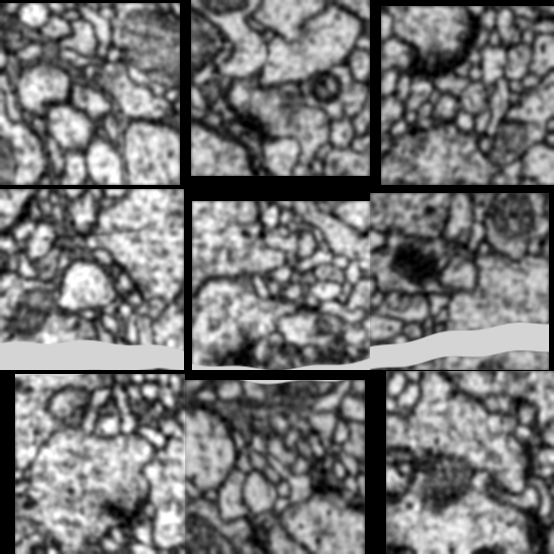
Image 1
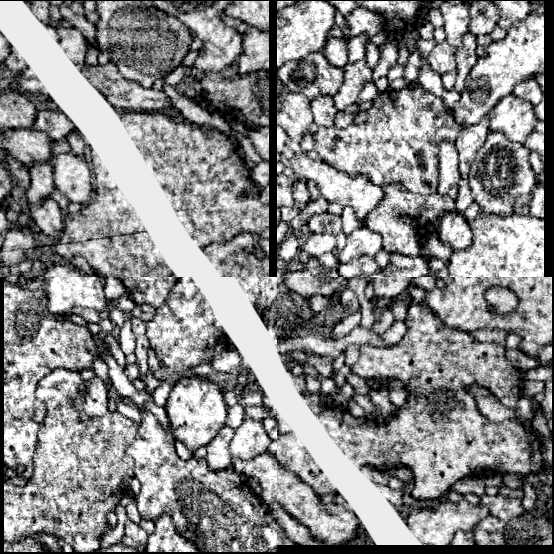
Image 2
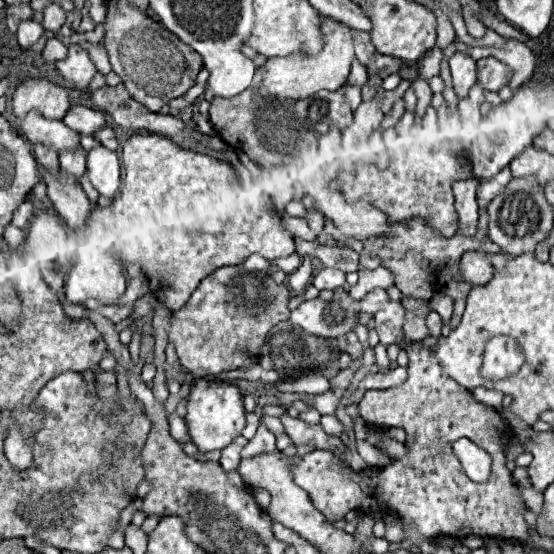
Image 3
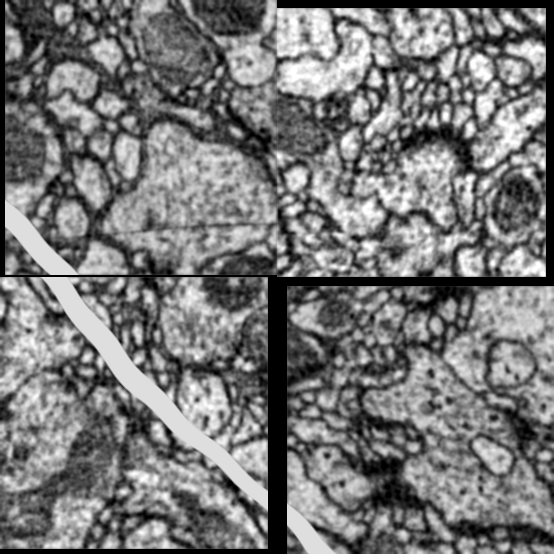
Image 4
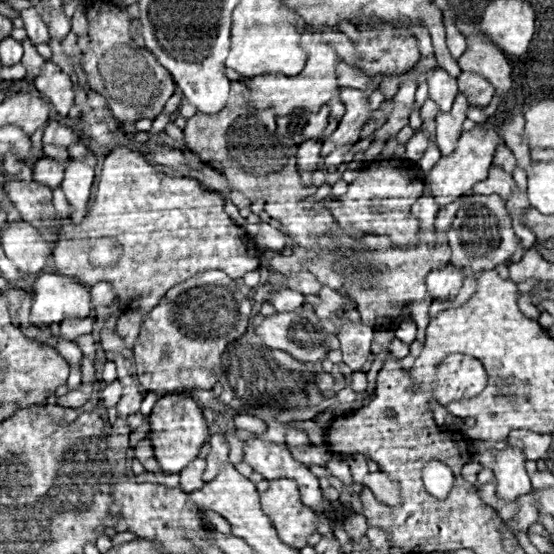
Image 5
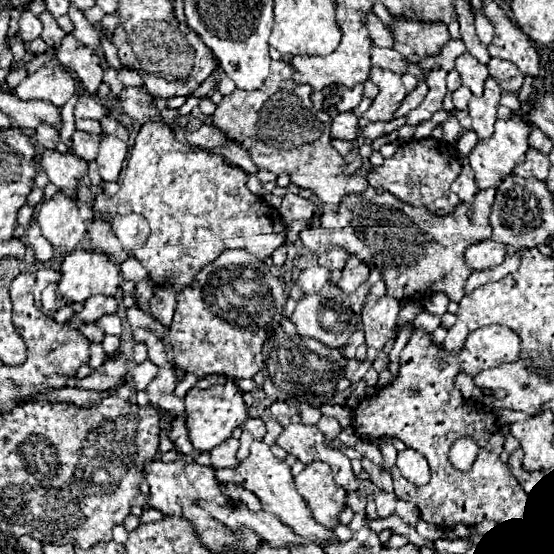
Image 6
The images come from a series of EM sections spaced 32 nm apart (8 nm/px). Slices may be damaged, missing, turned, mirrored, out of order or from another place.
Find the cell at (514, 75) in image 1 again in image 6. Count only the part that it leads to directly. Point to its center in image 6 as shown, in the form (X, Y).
(510, 79)

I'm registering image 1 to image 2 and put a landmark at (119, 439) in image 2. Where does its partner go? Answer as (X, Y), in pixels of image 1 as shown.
(133, 459)

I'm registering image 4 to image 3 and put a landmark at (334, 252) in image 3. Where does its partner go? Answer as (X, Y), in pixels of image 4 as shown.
(329, 253)

